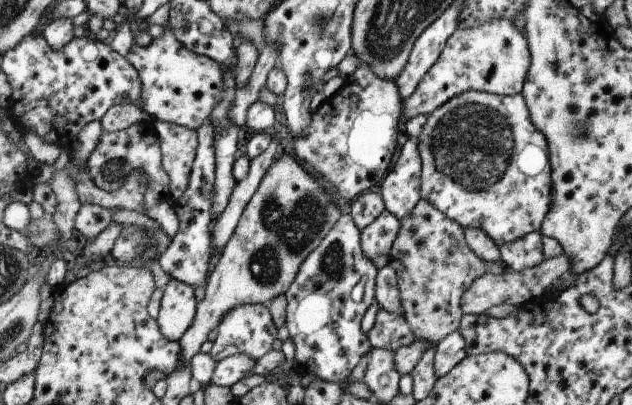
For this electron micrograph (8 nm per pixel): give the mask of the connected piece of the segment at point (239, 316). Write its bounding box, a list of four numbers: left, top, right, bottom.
[207,303,280,363]

